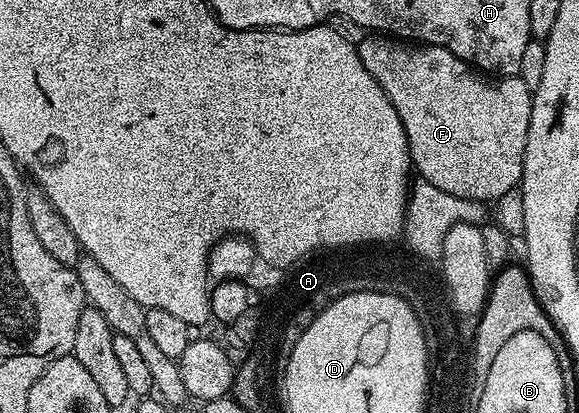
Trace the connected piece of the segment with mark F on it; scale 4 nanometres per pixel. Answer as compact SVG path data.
M366 35L363 41L357 42L357 47L360 63L364 63L364 67L368 67L368 71L374 76L376 83L380 83L384 95L388 95L392 107L396 107L396 115L400 115L400 123L404 127L404 135L408 139L408 147L410 148L410 164L413 172L421 180L440 187L440 191L448 191L452 195L460 195L464 199L476 199L487 203L493 203L498 200L500 195L519 188L522 180L522 168L524 167L524 147L528 143L528 119L532 115L532 91L524 83L522 77L491 79L489 76L475 71L459 57L452 55L452 51L448 51L444 47L421 43L410 44L390 35Z

